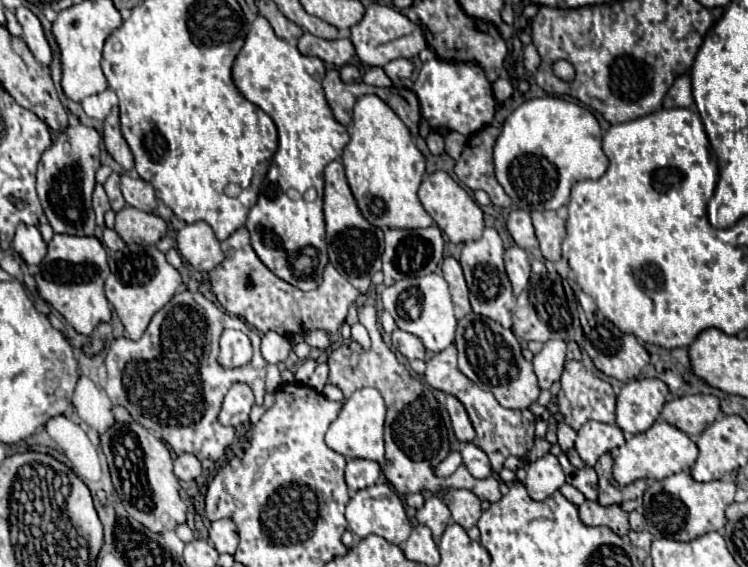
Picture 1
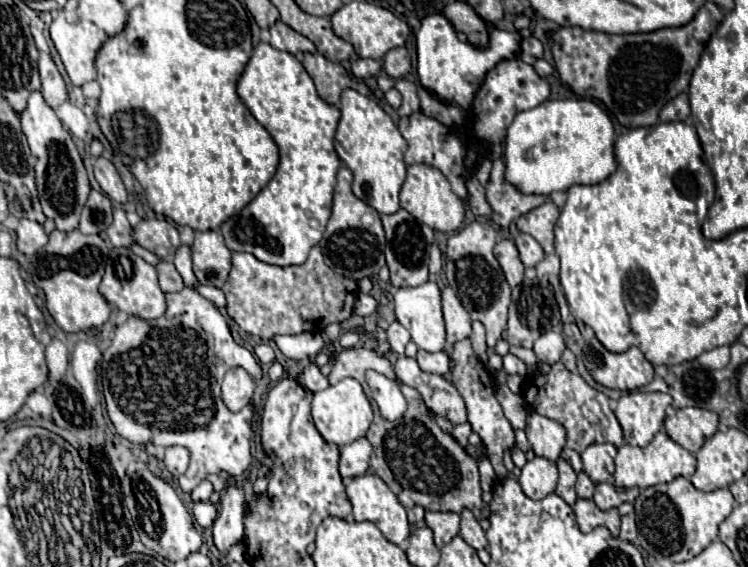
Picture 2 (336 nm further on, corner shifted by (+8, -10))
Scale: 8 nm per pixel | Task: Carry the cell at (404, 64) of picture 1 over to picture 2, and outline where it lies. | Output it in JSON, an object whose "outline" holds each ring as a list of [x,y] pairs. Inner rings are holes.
{"outline":[[[393,48],[387,52],[387,56],[383,56],[383,70],[395,80],[403,78],[411,70],[409,52],[405,48]]]}

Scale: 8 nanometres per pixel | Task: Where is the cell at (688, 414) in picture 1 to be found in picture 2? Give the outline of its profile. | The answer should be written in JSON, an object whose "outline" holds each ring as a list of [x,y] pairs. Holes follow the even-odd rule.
{"outline":[[[705,408],[666,409],[665,432],[693,454],[717,432],[717,424],[719,416]]]}

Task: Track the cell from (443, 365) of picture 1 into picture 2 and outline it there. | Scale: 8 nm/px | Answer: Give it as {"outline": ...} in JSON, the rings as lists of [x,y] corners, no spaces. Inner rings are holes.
{"outline":[[[461,340],[453,346],[453,354],[451,354],[451,382],[453,386],[459,390],[459,394],[463,396],[463,400],[467,402],[467,412],[469,412],[469,424],[473,428],[475,434],[481,436],[481,442],[485,444],[485,454],[491,460],[497,478],[505,478],[507,470],[503,466],[503,454],[505,450],[513,448],[515,444],[515,432],[509,424],[509,420],[505,418],[501,404],[495,398],[495,378],[491,372],[487,372],[479,360],[475,358],[473,350],[471,350],[471,342],[469,340]]]}

